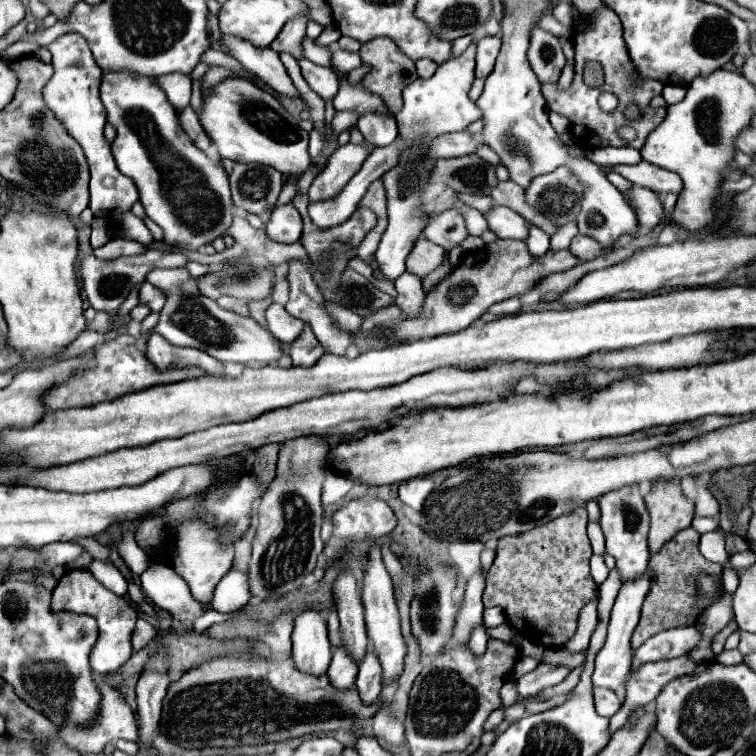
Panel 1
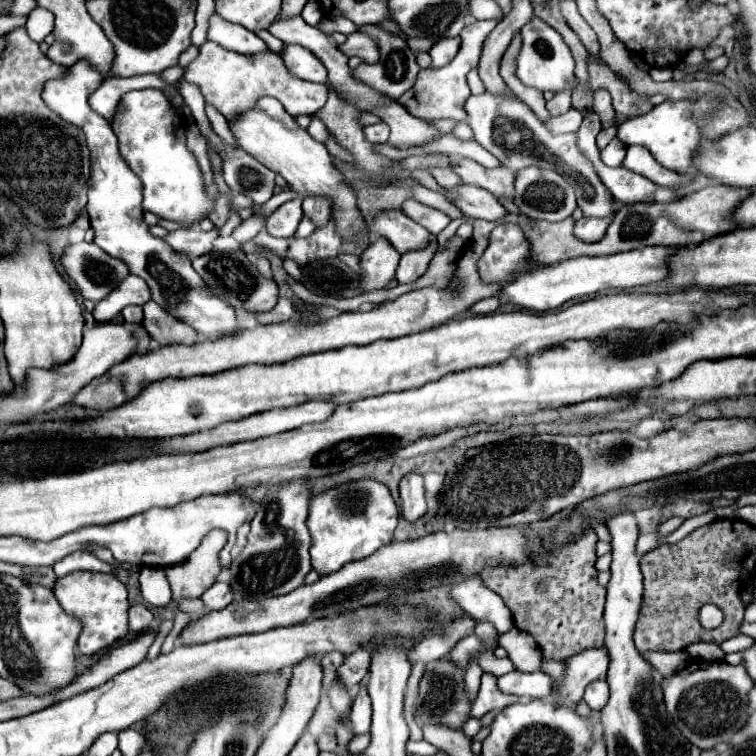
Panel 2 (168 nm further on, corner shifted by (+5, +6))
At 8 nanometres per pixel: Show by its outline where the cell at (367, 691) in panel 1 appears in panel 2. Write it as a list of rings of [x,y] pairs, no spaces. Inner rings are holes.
[[[364,682],[360,684],[356,696],[360,696],[360,698],[356,698],[354,704],[352,704],[352,712],[350,712],[352,730],[354,730],[354,734],[366,734],[366,732],[370,732],[372,708],[370,708],[370,700],[368,700],[368,698],[362,698],[362,696],[368,696]]]

